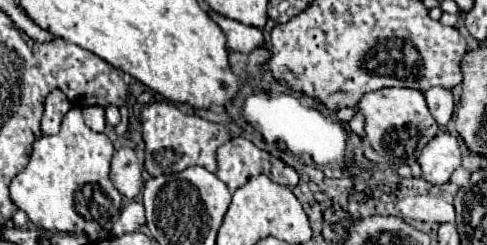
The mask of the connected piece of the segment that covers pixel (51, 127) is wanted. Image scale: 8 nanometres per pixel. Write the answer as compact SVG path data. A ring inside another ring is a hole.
M53 90L47 100L45 100L45 114L41 120L41 130L43 134L57 134L63 116L69 112L71 102L61 90Z

